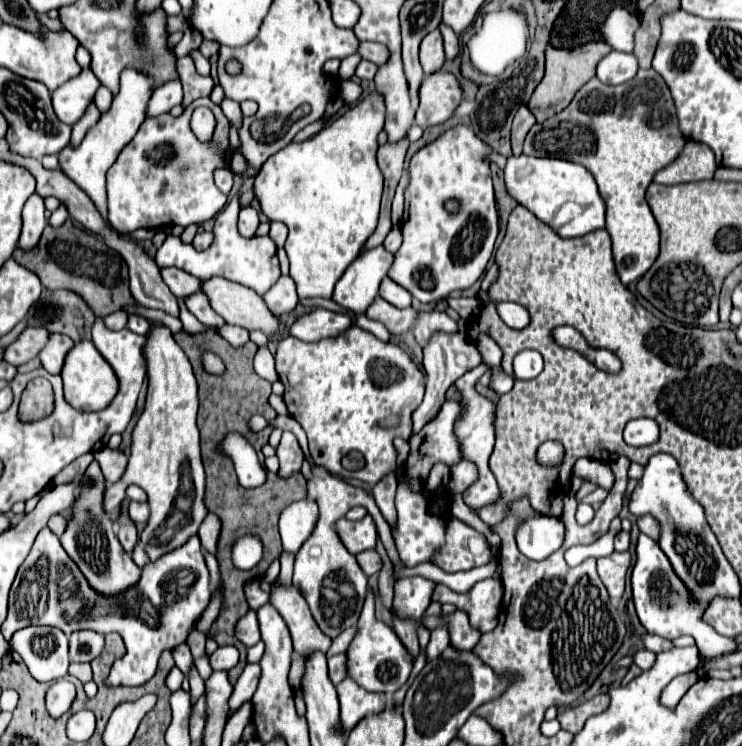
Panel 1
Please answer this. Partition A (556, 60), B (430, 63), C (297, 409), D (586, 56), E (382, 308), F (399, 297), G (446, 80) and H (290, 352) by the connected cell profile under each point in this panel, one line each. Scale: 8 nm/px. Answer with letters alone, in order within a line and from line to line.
A D
B
C H
E
F
G

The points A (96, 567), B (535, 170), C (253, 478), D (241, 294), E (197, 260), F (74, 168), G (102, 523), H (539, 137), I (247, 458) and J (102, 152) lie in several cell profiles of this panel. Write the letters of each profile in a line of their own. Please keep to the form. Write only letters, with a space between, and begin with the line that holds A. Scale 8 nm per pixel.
A G
B
C I
D
E
F J
H

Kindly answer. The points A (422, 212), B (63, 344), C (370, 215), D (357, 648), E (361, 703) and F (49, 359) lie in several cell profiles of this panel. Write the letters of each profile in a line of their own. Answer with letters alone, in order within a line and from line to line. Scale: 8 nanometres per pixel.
A
B F
C
D
E

